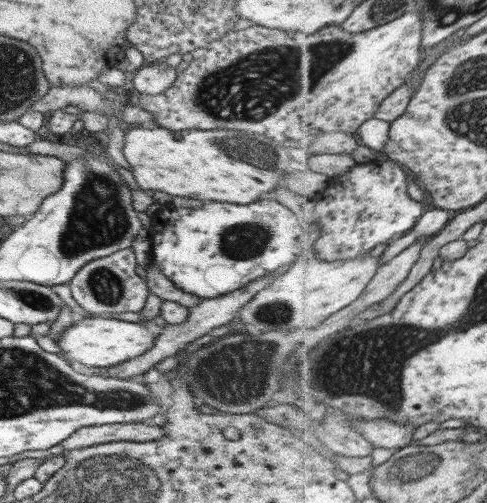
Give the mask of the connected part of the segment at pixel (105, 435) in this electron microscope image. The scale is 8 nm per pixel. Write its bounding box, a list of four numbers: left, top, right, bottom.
[60,422,164,454]

